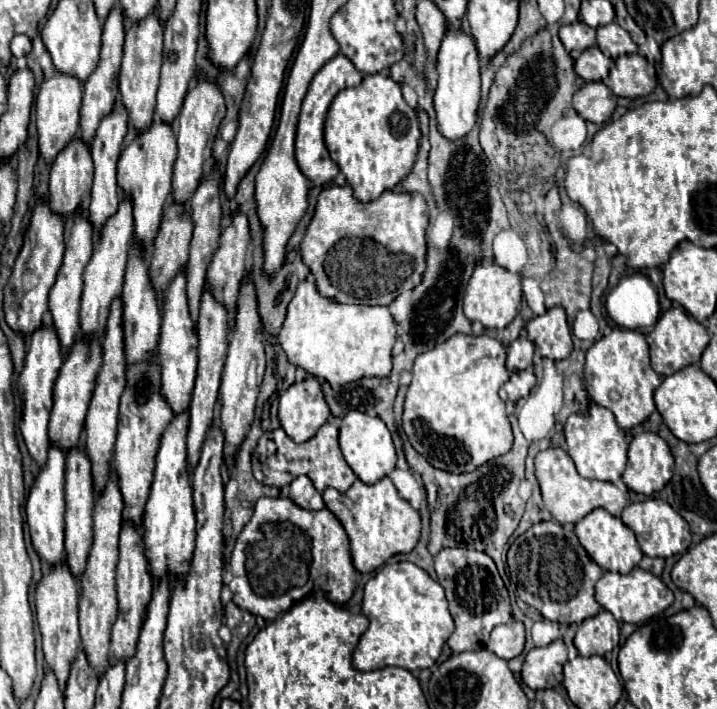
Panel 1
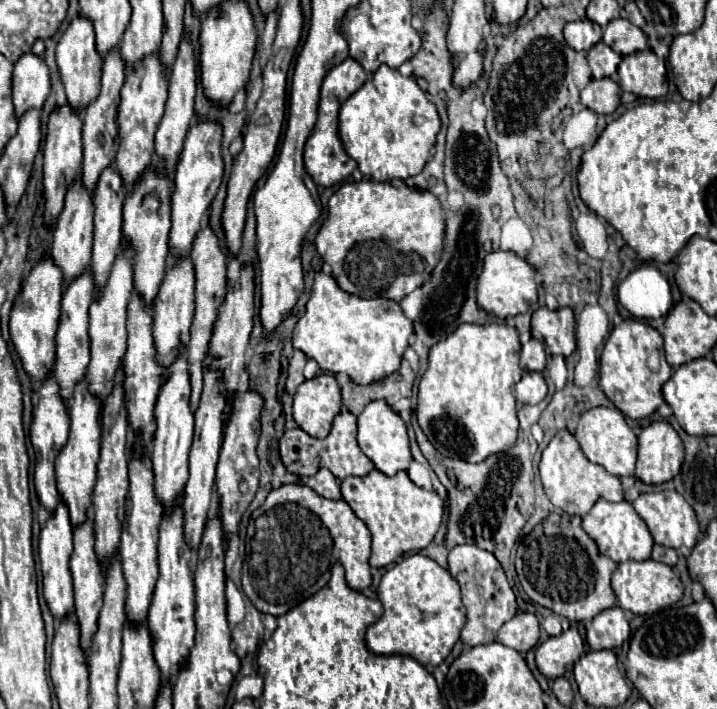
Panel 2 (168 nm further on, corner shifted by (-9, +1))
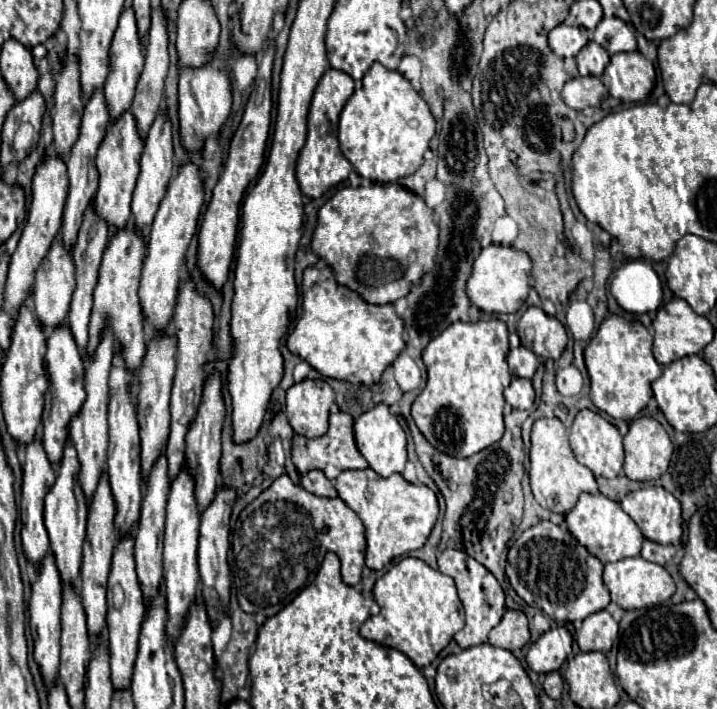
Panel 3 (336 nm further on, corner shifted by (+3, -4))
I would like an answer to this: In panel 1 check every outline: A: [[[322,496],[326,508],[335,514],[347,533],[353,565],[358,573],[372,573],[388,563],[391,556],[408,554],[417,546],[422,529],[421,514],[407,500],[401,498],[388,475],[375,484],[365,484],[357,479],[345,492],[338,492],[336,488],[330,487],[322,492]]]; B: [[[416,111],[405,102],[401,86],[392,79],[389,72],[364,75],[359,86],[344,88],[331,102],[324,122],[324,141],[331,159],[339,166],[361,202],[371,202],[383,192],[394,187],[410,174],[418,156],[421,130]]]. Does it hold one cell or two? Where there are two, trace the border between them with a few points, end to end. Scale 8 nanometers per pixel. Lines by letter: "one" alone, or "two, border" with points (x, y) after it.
A: one
B: one

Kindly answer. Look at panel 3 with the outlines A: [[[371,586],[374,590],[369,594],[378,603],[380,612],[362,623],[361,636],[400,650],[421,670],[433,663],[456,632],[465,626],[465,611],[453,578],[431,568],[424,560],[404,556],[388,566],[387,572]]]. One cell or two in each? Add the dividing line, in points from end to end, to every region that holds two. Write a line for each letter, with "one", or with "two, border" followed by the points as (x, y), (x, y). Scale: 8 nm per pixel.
A: one

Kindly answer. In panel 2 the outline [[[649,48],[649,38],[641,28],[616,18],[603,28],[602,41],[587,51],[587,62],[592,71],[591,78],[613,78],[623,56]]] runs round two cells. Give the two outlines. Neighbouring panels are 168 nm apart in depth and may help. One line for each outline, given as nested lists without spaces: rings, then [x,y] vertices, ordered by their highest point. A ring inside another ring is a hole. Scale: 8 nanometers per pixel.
[[[622,18],[607,23],[606,28],[603,28],[602,42],[620,56],[649,48],[649,38],[641,28]]]
[[[600,41],[592,49],[587,51],[587,62],[592,71],[591,78],[613,78],[623,56],[615,53],[607,43]]]

